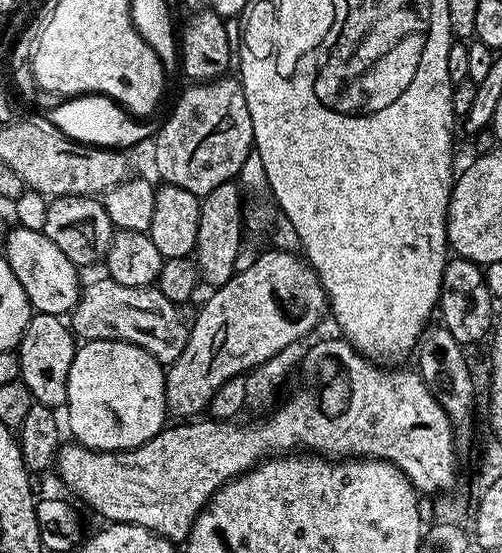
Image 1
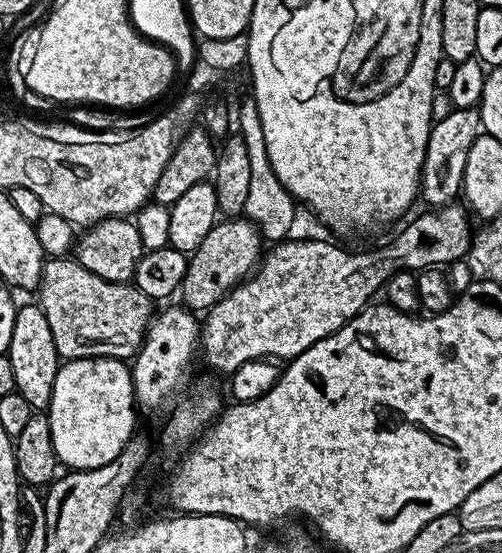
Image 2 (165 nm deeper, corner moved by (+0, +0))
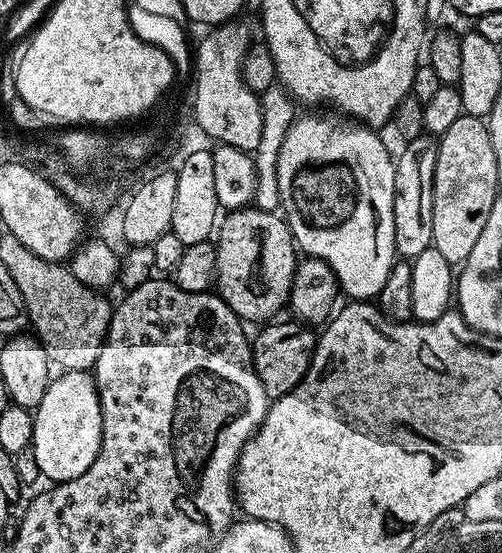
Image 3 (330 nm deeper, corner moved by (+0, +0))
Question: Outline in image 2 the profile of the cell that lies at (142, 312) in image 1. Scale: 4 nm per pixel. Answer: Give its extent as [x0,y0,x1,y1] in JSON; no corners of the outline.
[38,258,154,361]

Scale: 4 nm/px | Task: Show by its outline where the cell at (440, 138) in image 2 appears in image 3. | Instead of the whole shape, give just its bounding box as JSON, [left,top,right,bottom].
[394,134,437,258]

